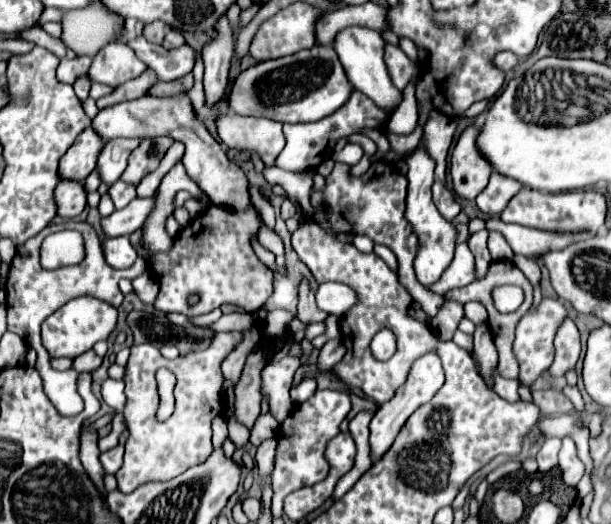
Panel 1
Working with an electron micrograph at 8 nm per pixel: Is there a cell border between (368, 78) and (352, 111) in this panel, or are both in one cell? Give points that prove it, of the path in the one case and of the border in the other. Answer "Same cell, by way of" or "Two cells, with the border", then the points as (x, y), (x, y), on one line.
Two cells, with the border (353, 90), (361, 91), (374, 102), (376, 107), (381, 109), (381, 112), (385, 112), (389, 116)

